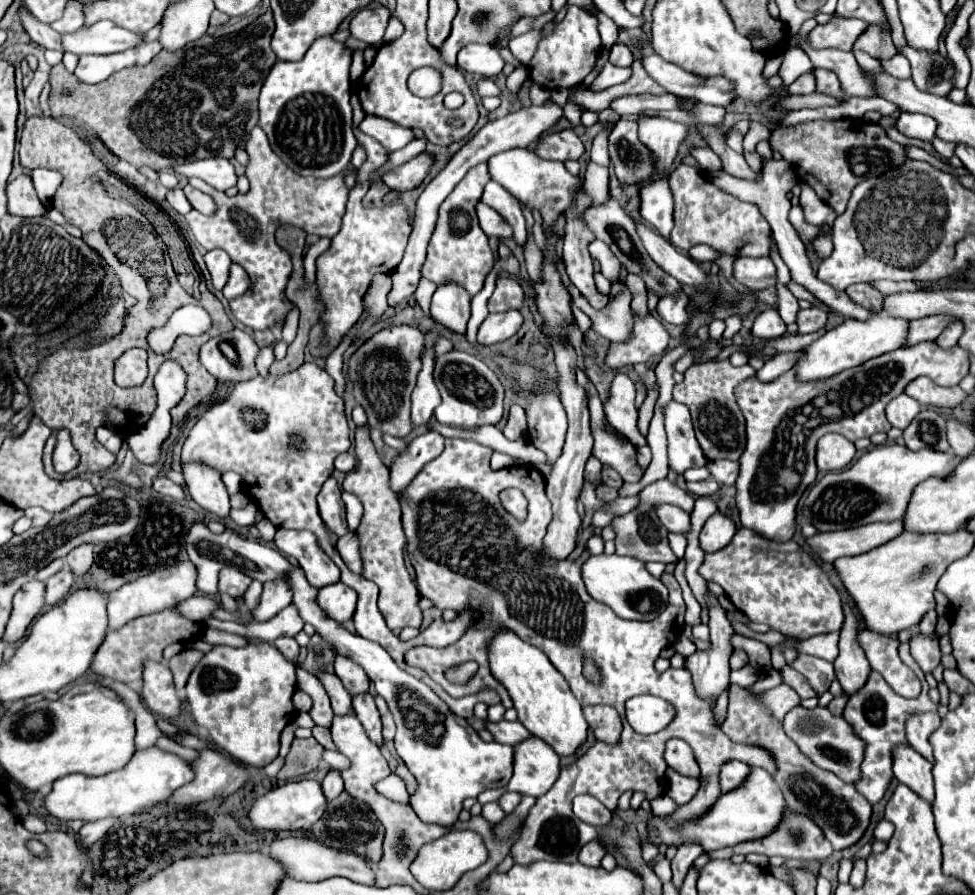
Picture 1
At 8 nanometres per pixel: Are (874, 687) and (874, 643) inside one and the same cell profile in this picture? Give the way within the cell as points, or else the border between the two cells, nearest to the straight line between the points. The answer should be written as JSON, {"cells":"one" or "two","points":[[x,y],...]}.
{"cells":"two","points":[[872,669],[879,672],[897,694],[908,699],[918,698],[922,692],[922,684],[915,671],[911,670],[901,660],[898,653],[900,644]]}

